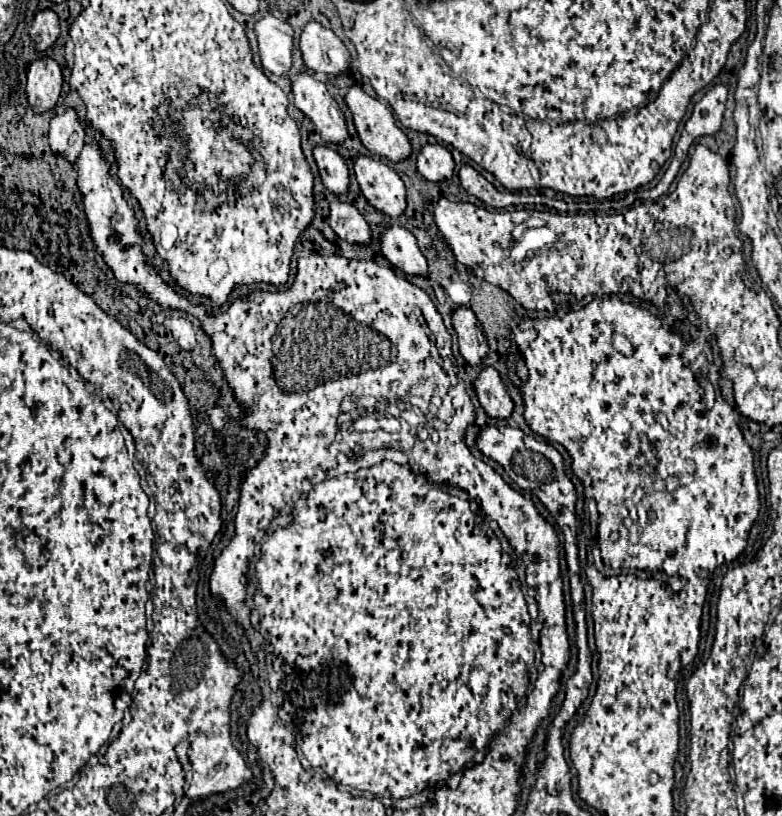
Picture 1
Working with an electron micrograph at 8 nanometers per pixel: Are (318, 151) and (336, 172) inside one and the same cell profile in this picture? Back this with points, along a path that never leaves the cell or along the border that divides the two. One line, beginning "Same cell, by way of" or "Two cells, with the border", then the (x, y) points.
Same cell, by way of (327, 154)

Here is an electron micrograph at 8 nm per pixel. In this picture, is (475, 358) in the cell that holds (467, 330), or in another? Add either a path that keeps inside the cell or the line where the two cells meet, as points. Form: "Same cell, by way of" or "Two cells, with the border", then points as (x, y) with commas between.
Same cell, by way of (475, 344)

